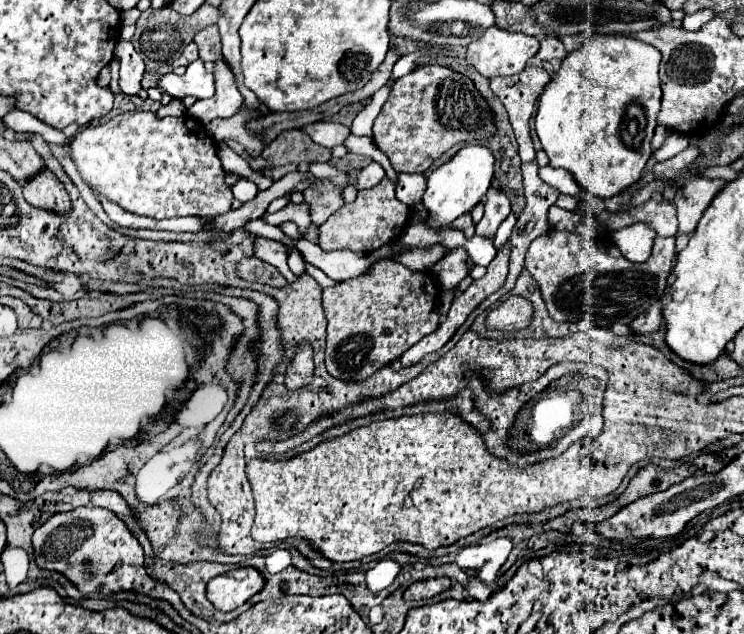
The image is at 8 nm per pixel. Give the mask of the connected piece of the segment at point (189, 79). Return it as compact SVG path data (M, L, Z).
M198 59L188 65L182 77L168 73L160 79L160 85L174 97L182 99L186 95L194 95L196 99L206 99L214 95L214 75L204 69L204 61Z

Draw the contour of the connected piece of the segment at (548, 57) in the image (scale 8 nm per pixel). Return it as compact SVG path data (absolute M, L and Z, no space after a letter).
M544 37L540 41L540 51L536 53L536 59L540 61L554 61L554 59L564 59L568 53L558 37Z

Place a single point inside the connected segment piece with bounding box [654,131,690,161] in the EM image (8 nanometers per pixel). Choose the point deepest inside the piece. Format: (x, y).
(677, 141)

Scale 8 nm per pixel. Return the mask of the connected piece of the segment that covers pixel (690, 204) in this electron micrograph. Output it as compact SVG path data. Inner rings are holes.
M700 177L690 179L690 181L686 183L686 187L682 187L680 191L676 191L673 199L676 211L678 211L678 233L676 233L676 237L688 235L688 233L692 233L692 231L696 229L698 219L702 217L702 213L706 211L706 207L712 203L712 199L718 195L718 191L724 187L724 183L726 183L724 179Z

